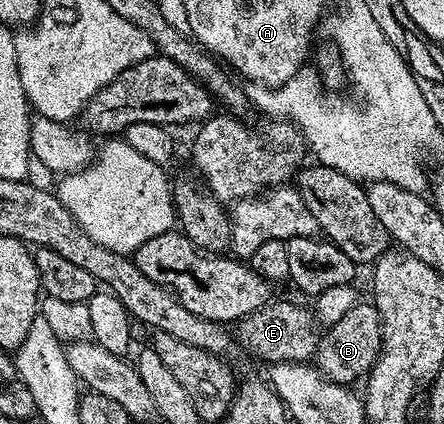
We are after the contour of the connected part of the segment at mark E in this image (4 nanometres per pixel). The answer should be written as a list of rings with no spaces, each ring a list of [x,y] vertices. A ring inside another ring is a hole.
[[[272,301],[270,303],[266,303],[261,309],[257,309],[253,313],[249,313],[246,315],[244,319],[238,320],[237,328],[239,327],[239,339],[237,335],[237,343],[244,347],[245,350],[248,351],[251,355],[256,355],[259,359],[268,359],[268,364],[274,365],[276,363],[289,363],[292,361],[311,361],[315,358],[316,351],[319,350],[319,343],[321,340],[321,327],[317,322],[316,316],[312,314],[310,310],[308,312],[305,308],[302,307],[299,303],[278,303],[278,301]]]

